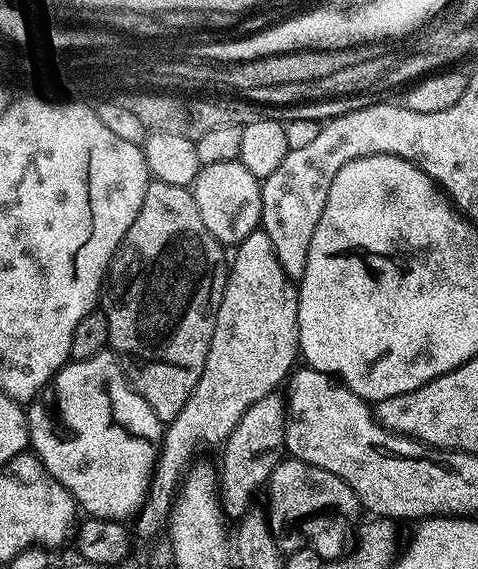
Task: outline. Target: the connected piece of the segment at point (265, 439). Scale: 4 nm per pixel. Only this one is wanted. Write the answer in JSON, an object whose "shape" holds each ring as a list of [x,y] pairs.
{"shape":[[[278,392],[265,395],[265,399],[257,399],[245,415],[233,427],[233,431],[222,442],[223,462],[218,462],[217,472],[221,484],[221,500],[226,516],[231,519],[244,517],[252,508],[251,496],[255,491],[266,486],[271,480],[271,473],[284,460],[284,445],[287,439],[287,423],[289,414],[284,398]]]}

